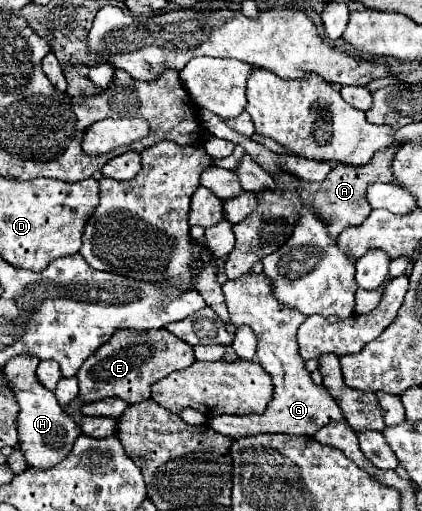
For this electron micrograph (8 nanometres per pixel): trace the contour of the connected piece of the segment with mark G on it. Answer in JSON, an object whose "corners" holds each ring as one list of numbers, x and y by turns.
{"corners":[[245,273,239,279,225,281,223,285,225,303,231,315,233,325,249,325,257,335,257,363,265,367,265,371,273,377,275,393,269,403,265,415,219,415,211,417,209,425,231,439,261,435,261,433,293,433,293,435,309,435,313,437,323,425,331,421,341,421,343,411,331,399,329,391,323,385,315,385,311,381,309,371,305,369,305,361,297,351,297,327,307,319,299,311,289,307,281,307,273,293,269,291,269,281,259,275]]}

